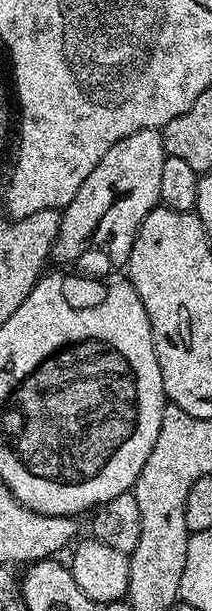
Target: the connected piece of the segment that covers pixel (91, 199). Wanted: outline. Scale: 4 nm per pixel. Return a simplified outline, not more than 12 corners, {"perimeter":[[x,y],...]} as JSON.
{"perimeter":[[161,130],[115,144],[61,210],[52,257],[97,234],[124,267],[161,201]]}

